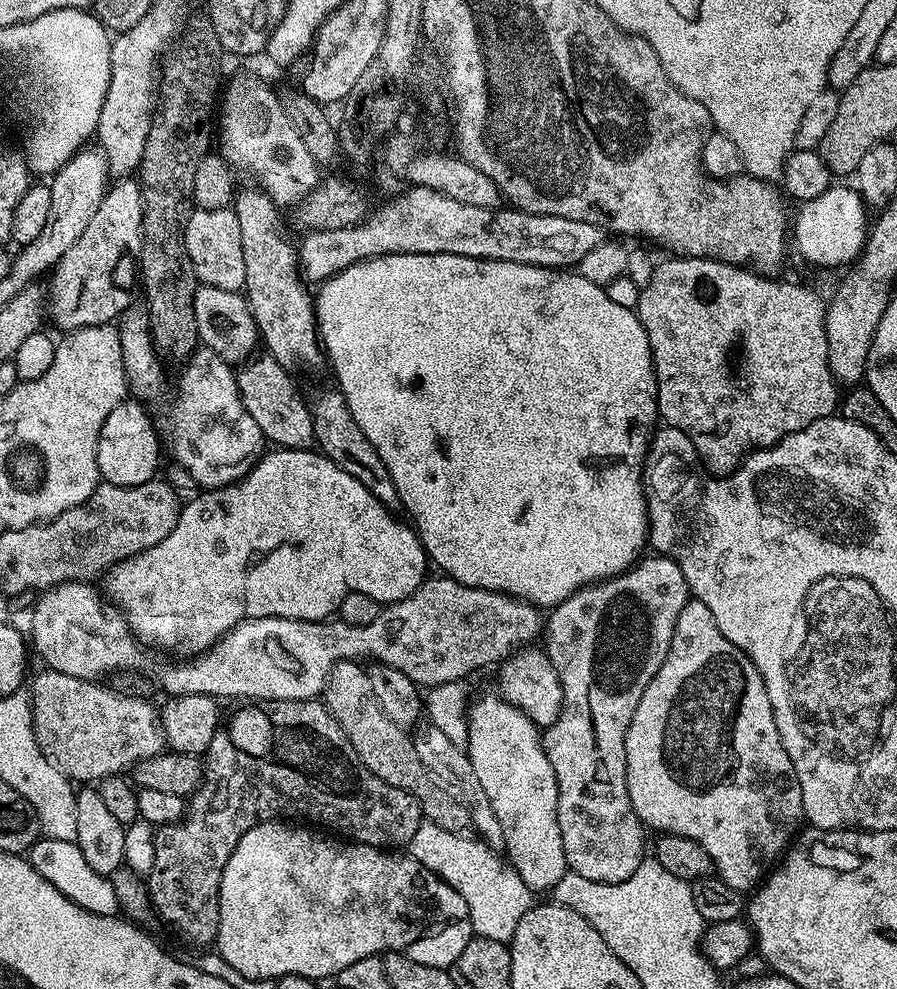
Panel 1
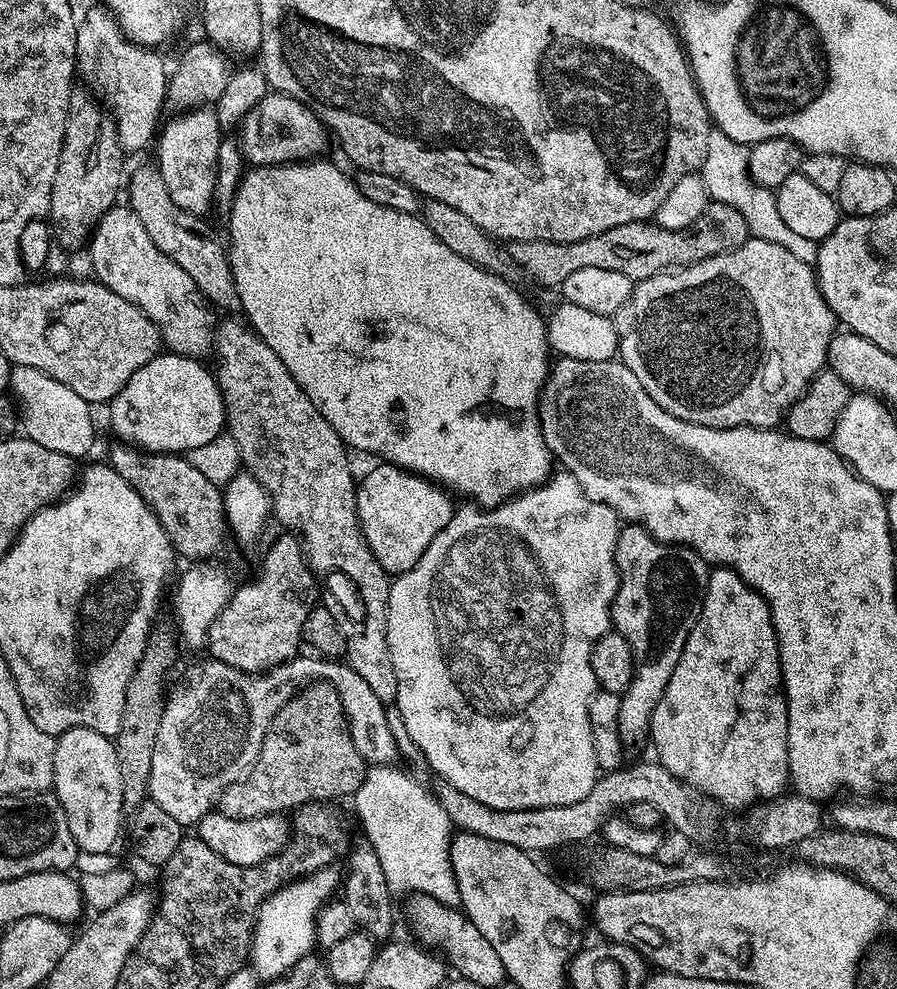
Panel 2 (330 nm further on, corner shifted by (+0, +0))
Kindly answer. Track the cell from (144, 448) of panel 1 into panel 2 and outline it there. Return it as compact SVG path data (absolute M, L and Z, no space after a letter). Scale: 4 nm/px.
M177 352L157 354L142 370L134 370L134 378L110 401L112 428L125 443L145 452L187 454L198 446L214 442L225 431L226 413L220 382L211 371L203 368L195 356L180 356Z

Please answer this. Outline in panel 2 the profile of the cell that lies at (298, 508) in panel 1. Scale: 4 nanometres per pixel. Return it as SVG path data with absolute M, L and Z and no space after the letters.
M380 462L377 463L377 465L377 468L372 468L365 474L364 480L362 476L362 483L359 487L357 487L356 513L360 519L360 529L364 532L364 537L366 537L372 545L372 553L374 554L374 558L378 558L378 562L382 565L382 567L384 567L385 572L389 574L399 574L401 572L405 572L406 570L410 570L418 562L418 558L422 558L422 554L430 546L430 542L434 542L434 538L438 535L438 533L443 530L449 522L451 522L454 515L454 503L452 504L451 498L448 497L451 495L449 495L449 493L445 491L441 485L427 480L425 476L418 476L414 472L408 472L404 468L399 468L397 464Z

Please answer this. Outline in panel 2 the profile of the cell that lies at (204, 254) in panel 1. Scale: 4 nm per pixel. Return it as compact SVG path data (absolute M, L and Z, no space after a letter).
M197 106L181 111L172 121L165 123L158 138L160 161L158 167L170 198L190 214L204 218L214 208L216 167L222 141L222 129L215 111L208 106Z

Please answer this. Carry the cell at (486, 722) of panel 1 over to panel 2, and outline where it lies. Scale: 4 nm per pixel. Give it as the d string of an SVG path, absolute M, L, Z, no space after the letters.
M557 471L538 488L521 491L495 508L468 506L455 509L451 522L430 542L418 562L391 581L388 599L388 653L398 678L394 704L402 712L407 739L420 747L424 760L451 787L462 794L473 794L488 808L518 810L570 806L582 802L594 790L602 769L596 760L596 747L590 726L588 707L598 691L592 669L592 646L613 627L612 603L620 585L616 568L616 543L622 521L616 511L602 502L594 502L570 472Z

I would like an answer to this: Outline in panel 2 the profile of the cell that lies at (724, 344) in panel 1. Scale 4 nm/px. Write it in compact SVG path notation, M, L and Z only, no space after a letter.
M749 238L745 244L731 248L728 252L711 256L697 264L677 267L667 274L654 276L647 281L645 288L648 289L644 292L644 305L640 308L640 317L637 318L636 325L621 335L619 359L632 371L634 378L642 382L646 394L650 394L650 398L654 398L654 402L658 402L662 410L686 422L694 422L698 426L775 429L779 425L776 423L779 420L781 423L785 419L788 409L808 391L812 379L825 367L828 347L838 331L838 321L830 306L822 298L813 265L802 262L802 258L794 258L790 250L774 242Z

